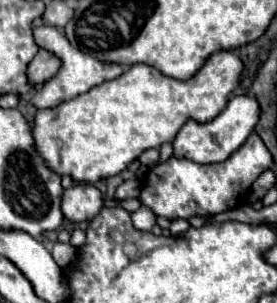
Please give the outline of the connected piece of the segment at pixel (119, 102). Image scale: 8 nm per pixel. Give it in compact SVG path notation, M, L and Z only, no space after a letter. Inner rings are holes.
M217 51L207 63L189 79L179 81L159 73L149 65L131 65L121 77L113 81L105 81L91 91L57 105L55 109L41 109L35 115L35 145L41 157L45 157L47 165L61 175L73 177L77 183L95 183L99 179L107 179L119 175L127 165L145 149L159 149L163 143L171 143L181 129L181 125L191 117L197 123L209 123L215 119L227 105L229 95L239 87L239 77L243 73L243 61L237 51Z

